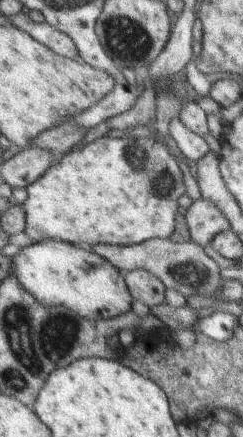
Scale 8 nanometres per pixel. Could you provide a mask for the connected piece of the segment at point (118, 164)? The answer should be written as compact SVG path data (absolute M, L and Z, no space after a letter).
M133 135L132 136L103 136L103 138L99 138L94 142L91 142L91 144L87 144L86 146L83 146L81 150L75 149L72 150L71 152L68 152L67 154L62 155L60 159L58 159L55 163L51 165L51 168L49 168L49 170L47 170L47 172L45 172L45 174L43 174L41 178L35 180L35 182L33 182L33 184L30 184L30 186L27 188L28 198L26 201L23 201L20 204L21 208L23 208L23 212L25 212L25 230L24 230L25 235L30 240L32 240L32 242L41 241L43 239L56 239L57 241L64 241L67 243L76 244L77 246L83 246L88 248L97 244L113 244L113 245L115 244L117 246L129 246L129 245L141 244L146 240L151 240L156 238L160 238L160 239L170 238L171 234L173 234L173 230L175 230L175 214L177 214L177 211L182 210L181 207L179 206L179 200L178 199L175 200L175 192L170 192L174 189L175 186L173 180L175 180L175 183L177 183L176 179L175 178L173 179L172 175L167 171L167 160L171 160L171 158L165 158L165 152L171 149L172 149L171 142L166 141L165 143L164 142L159 143L159 140L151 140L149 136L147 136L147 138L133 138Z

